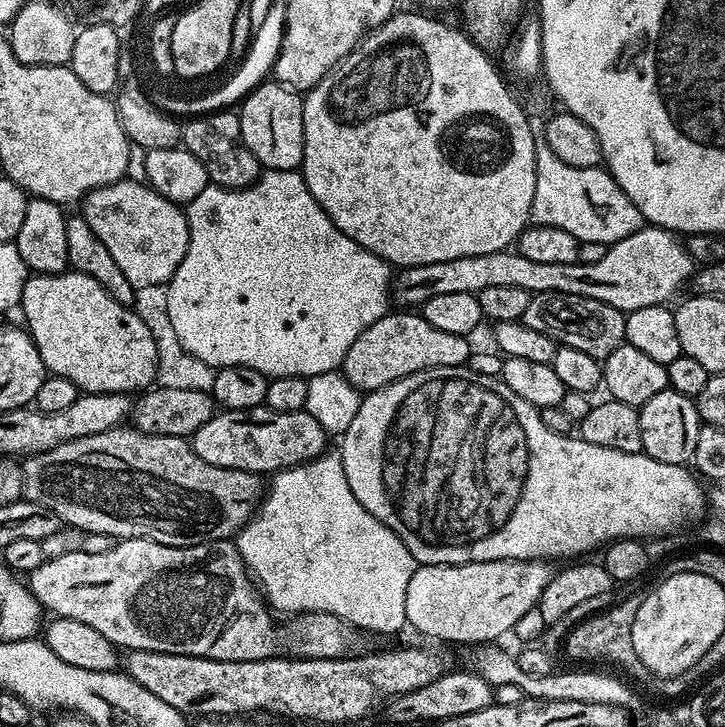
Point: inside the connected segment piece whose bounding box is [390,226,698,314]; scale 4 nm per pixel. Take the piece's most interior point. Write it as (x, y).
(646, 269)

